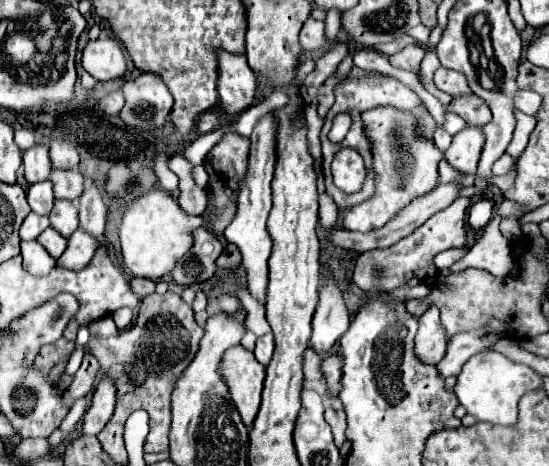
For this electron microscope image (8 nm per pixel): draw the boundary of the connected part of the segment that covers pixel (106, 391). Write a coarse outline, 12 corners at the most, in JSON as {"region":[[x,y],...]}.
{"region":[[104,375],[82,433],[98,435],[116,409],[116,379]]}

